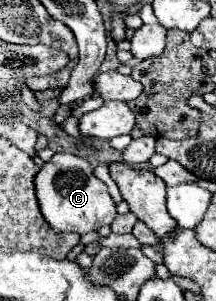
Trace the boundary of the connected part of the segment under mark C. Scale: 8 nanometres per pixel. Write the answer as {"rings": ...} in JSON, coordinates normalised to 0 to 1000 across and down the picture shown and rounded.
{"rings":[[[250,512],[241,532],[185,558],[157,611],[185,704],[259,771],[444,771],[454,757],[500,751],[537,718],[537,684],[481,605],[435,585],[435,565],[389,525],[361,525],[343,512]]]}

